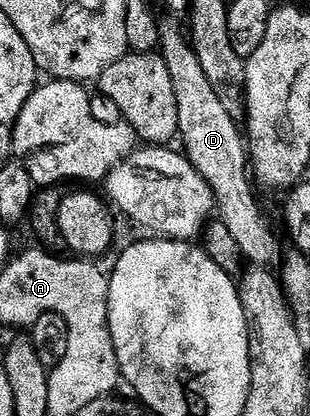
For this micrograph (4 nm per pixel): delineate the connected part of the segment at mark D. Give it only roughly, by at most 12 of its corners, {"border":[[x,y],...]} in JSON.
{"border":[[163,20],[185,157],[253,265],[283,260],[248,145],[187,30]]}

